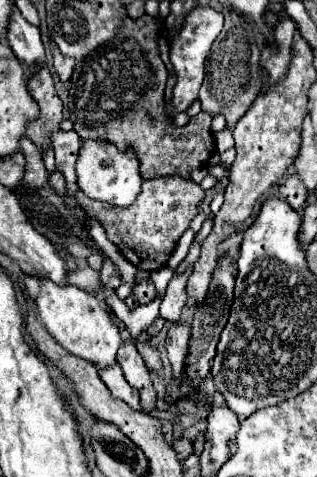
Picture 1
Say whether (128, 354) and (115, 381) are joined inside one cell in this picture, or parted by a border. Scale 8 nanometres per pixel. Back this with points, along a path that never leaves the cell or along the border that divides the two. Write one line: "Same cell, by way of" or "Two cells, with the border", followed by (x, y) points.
Two cells, with the border (116, 363), (119, 363), (125, 380), (140, 392), (143, 410)

